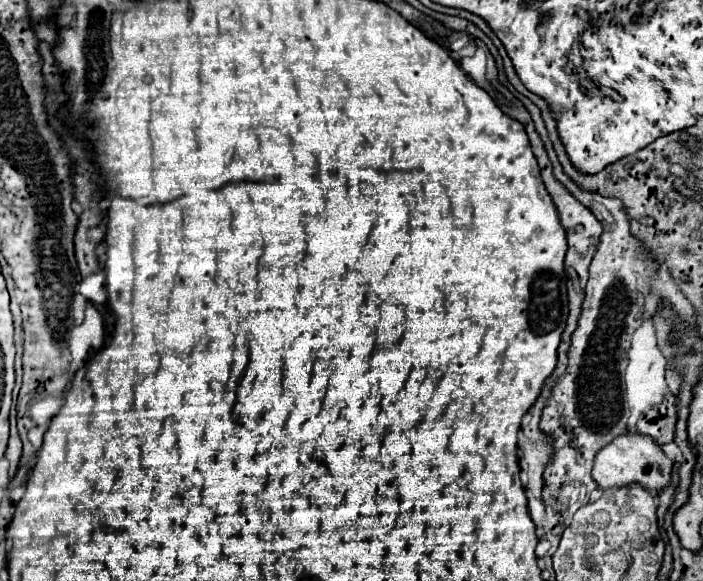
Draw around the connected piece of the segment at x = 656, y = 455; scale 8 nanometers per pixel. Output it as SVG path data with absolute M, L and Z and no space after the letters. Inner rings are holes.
M624 432L620 436L616 436L610 444L602 446L594 458L594 468L592 468L592 478L596 480L596 484L600 488L612 488L616 484L644 484L644 488L648 488L650 492L658 492L660 488L664 488L670 480L670 470L672 470L672 462L670 458L664 454L662 446L640 432Z

